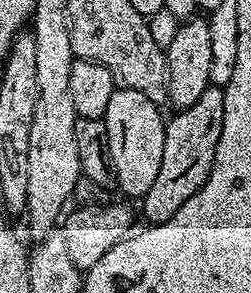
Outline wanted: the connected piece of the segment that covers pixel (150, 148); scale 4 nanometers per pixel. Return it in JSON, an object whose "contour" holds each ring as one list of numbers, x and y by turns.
{"contour":[[115,87,108,101,108,110,104,117,108,130,108,150,110,151,110,169,114,172,117,191,126,196,141,198,152,190,156,174,160,171,160,162,164,159,164,134,166,120,163,109,152,98,140,94,140,90]]}

